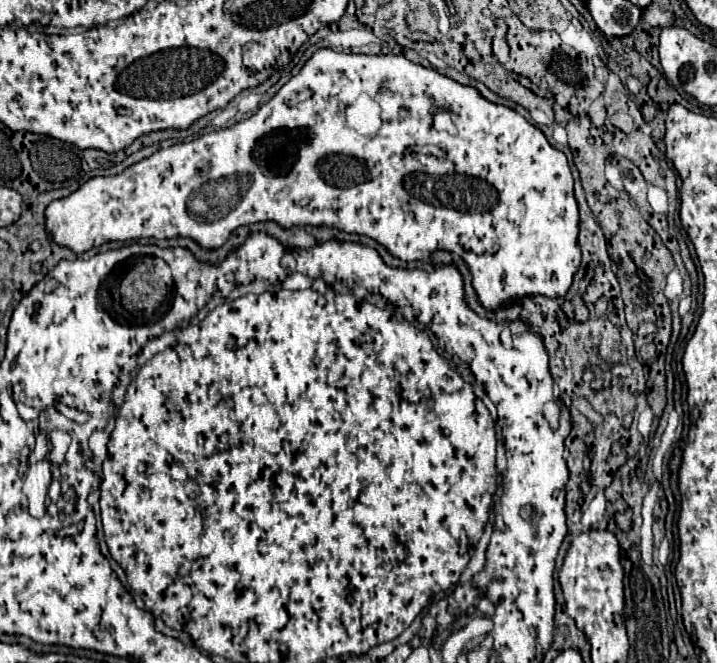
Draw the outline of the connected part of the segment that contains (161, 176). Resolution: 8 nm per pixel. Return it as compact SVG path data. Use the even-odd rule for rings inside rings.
M318 49L306 65L300 69L298 75L294 75L266 105L262 105L250 119L240 121L228 129L212 131L208 135L202 135L194 141L188 143L178 143L168 149L160 149L154 155L142 159L140 163L128 167L120 175L114 177L94 177L86 181L78 191L68 195L66 199L52 201L46 209L48 215L48 225L50 237L58 241L58 245L66 245L68 249L74 249L74 253L84 253L92 249L94 245L102 245L108 241L132 241L140 237L154 237L154 239L170 239L170 237L192 237L206 249L216 249L224 245L224 241L230 237L230 233L240 227L240 225L250 225L258 221L276 221L282 227L294 227L294 225L326 225L326 227L340 227L348 233L358 233L366 235L370 239L380 241L394 257L402 261L416 261L422 257L428 257L436 249L446 249L450 253L458 253L466 265L470 267L472 273L472 285L486 309L498 309L504 301L514 299L514 297L534 297L534 295L548 295L548 297L562 297L566 289L572 285L572 277L580 265L580 249L578 249L579 234L579 211L576 205L574 191L572 191L572 173L566 161L566 155L558 149L554 149L544 133L536 129L532 123L528 123L522 115L516 111L504 107L504 105L494 105L486 101L476 89L464 87L444 75L440 75L436 69L426 69L422 65L416 65L408 61L404 55L356 55L356 53L338 53L334 49ZM360 93L368 93L376 103L378 103L378 113L382 117L382 125L377 135L366 137L360 135L352 129L346 127L346 115L344 109L352 105ZM448 111L458 133L440 133L432 129L432 115ZM422 145L436 145L444 151L444 157L434 157L434 155L424 155L420 153ZM354 169L356 173L356 187L346 187L342 185L342 177ZM498 245L502 253L492 253L492 247Z

